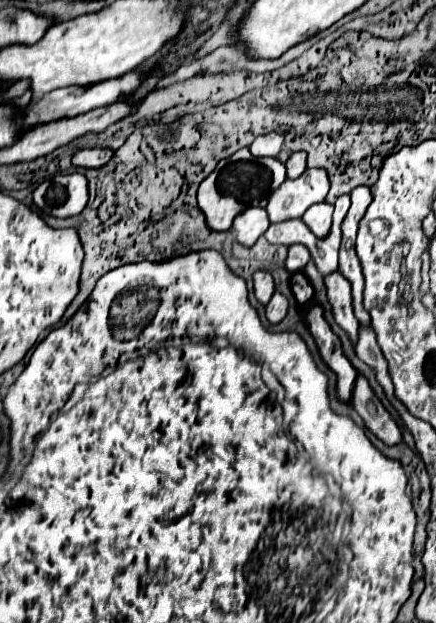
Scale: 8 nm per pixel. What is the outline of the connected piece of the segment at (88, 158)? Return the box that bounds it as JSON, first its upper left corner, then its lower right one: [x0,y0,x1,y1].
[72,148,112,168]

